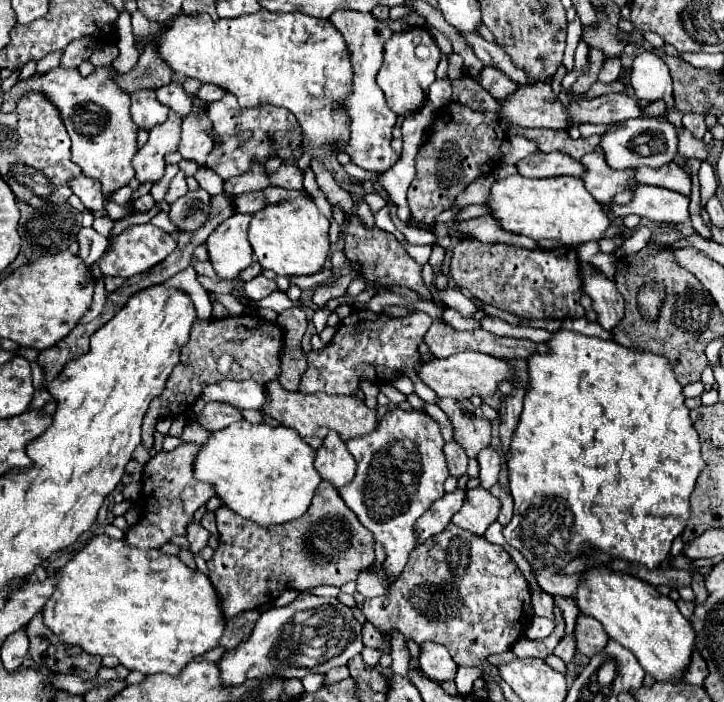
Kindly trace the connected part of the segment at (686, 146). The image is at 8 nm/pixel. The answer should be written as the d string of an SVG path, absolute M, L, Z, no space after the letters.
M678 129L678 135L680 135L680 151L678 151L680 157L684 157L684 159L696 157L700 161L706 161L708 147L704 145L704 141L694 139L688 129Z

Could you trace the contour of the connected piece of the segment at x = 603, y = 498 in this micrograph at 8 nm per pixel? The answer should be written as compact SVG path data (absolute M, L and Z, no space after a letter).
M560 329L554 333L554 337L548 341L550 353L548 355L538 355L534 353L528 359L528 369L530 369L530 391L524 397L524 409L520 415L518 429L512 437L510 445L510 459L508 459L508 477L510 477L510 489L514 493L514 517L512 521L504 527L504 537L508 545L518 549L524 559L534 567L534 569L554 569L560 573L570 561L578 559L578 555L584 551L584 547L592 551L602 551L608 553L610 557L642 563L648 569L660 567L664 559L670 555L672 541L684 531L688 519L690 519L690 495L696 489L696 481L706 467L702 453L700 453L700 441L698 433L692 425L690 411L684 405L684 395L682 395L682 385L676 381L672 367L668 361L660 355L654 353L638 353L634 349L626 349L618 343L612 341L602 341L598 337L586 337L574 331Z

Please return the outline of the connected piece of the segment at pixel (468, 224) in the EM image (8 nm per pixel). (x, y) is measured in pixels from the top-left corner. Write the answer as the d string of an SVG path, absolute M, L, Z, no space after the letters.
M486 215L486 217L478 217L478 219L470 219L470 221L462 221L458 225L460 233L472 235L476 239L482 239L484 243L508 243L508 245L520 245L526 249L538 249L540 245L524 235L518 233L504 233L504 229L500 229L500 225L496 225L496 219Z

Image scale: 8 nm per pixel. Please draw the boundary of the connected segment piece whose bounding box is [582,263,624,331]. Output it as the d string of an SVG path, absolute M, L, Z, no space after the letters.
M582 263L582 279L584 279L584 291L594 301L598 323L606 331L612 331L624 317L624 299L618 293L614 281L606 279L604 273L594 273L594 267L588 263Z

